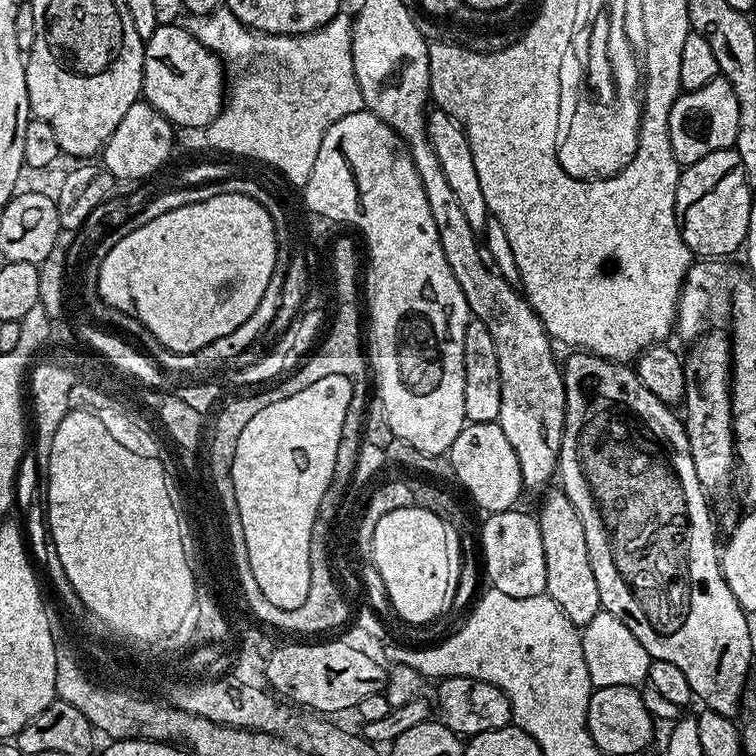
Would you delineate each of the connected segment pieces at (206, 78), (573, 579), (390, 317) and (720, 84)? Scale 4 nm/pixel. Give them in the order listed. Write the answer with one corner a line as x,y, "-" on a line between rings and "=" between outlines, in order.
179,23
161,24
150,34
144,46
144,90
143,99
147,100
154,110
158,110
177,129
205,128
226,103
226,68
219,56
216,56
202,42
192,37
187,27
=
557,494
549,508
538,512
540,533
542,534
542,554
546,554
546,595
554,598
570,618
578,626
590,622
602,611
598,582
594,582
594,566
590,566
590,550
586,550
586,530
582,526
582,518
578,518
578,510
569,502
568,497
=
361,110
354,114
346,114
346,118
338,118
330,130
322,138
322,146
318,146
318,158
314,158
314,170
310,170
310,178
302,185
304,204
309,213
325,215
335,220
337,225
353,224
360,228
364,240
368,243
368,252
372,255
372,297
366,300
366,320
372,325
366,328
366,356
370,361
370,372
374,377
374,392
386,408
387,421
396,439
410,442
410,446
422,450
428,456
443,457
452,447
454,438
464,429
464,339
466,326
470,319
468,303
454,282
454,274
450,274
450,266
446,262
446,254
442,254
442,242
438,242
438,226
434,226
434,218
430,215
430,202
426,202
426,190
422,190
422,178
418,178
418,170
414,166
408,145
382,118
370,111
=
718,75
700,90
681,91
674,106
670,106
668,133
674,158
682,166
698,162
698,158
706,158
706,154
714,154
714,150
735,148
738,138
738,98
730,82

